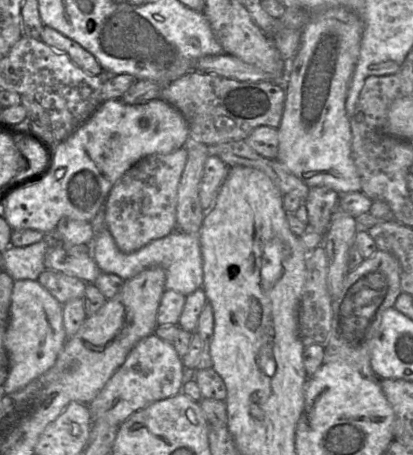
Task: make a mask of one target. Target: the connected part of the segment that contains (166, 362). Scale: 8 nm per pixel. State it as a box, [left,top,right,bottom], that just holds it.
[88,334,183,426]

